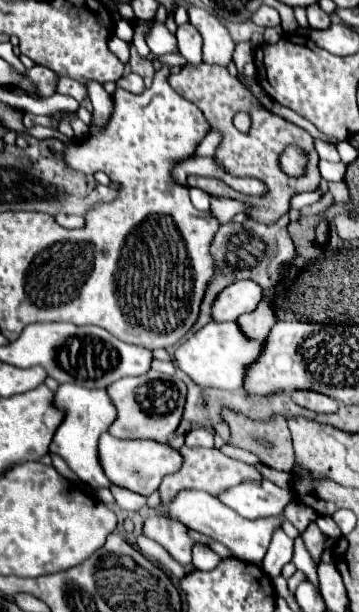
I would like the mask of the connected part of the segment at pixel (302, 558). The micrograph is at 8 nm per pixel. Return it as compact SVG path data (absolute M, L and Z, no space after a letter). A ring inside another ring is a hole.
M301 536L294 540L294 554L292 562L298 570L306 574L309 581L318 585L317 566L307 551Z

